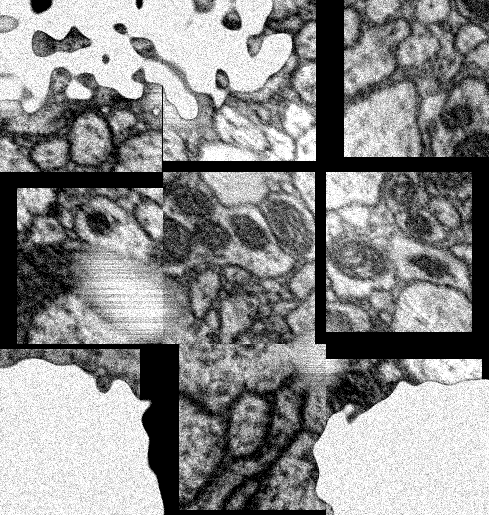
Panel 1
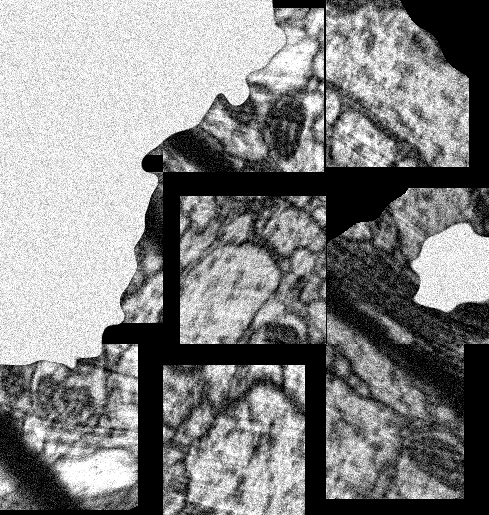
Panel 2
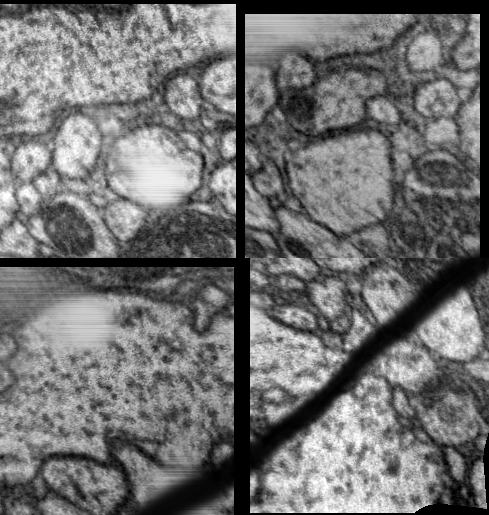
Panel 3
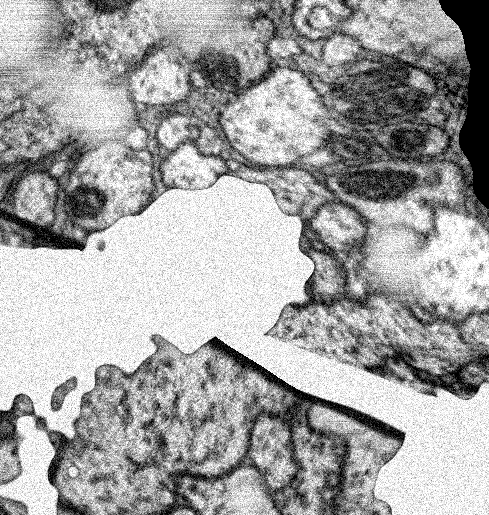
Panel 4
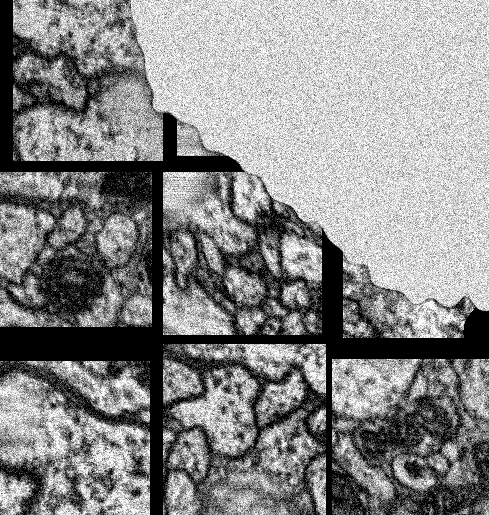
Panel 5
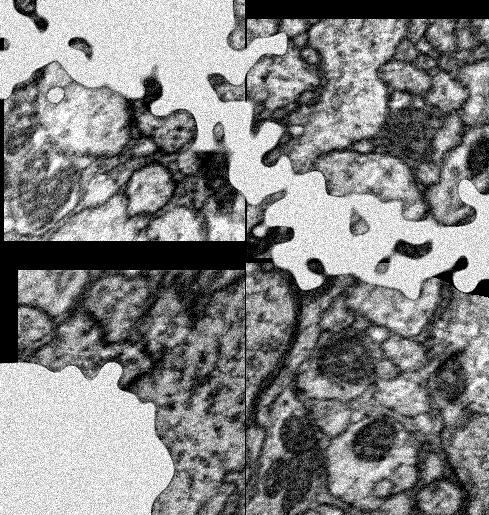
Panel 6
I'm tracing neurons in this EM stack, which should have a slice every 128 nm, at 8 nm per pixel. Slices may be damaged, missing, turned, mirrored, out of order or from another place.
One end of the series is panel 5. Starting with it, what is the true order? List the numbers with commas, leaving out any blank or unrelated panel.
5, 6, 4, 3, 2, 1

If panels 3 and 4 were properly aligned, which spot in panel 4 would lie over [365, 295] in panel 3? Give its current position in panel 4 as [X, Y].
[321, 232]

